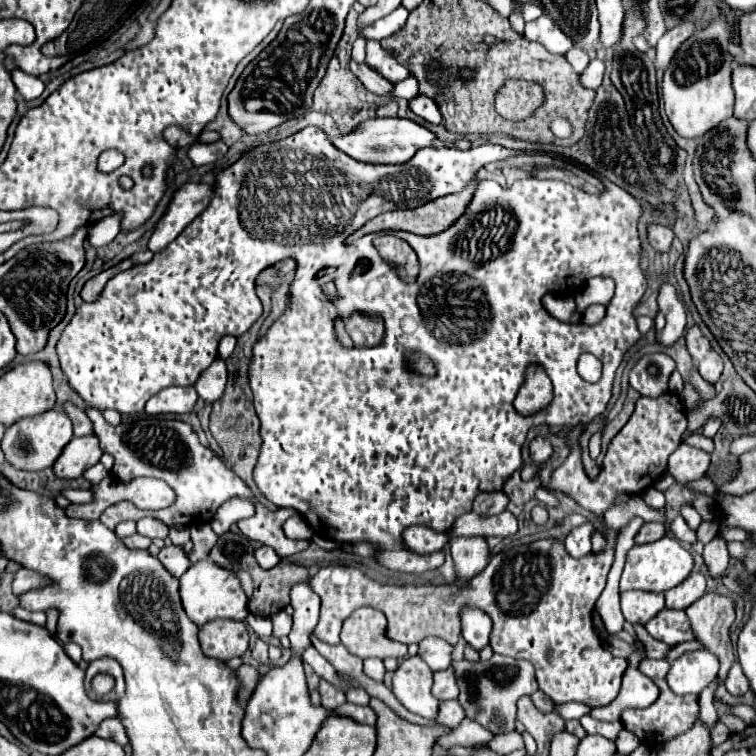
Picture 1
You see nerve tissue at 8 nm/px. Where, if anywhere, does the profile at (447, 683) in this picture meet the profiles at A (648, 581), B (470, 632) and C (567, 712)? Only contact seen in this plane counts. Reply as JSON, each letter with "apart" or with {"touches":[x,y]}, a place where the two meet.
{"A":"apart","B":"apart","C":"apart"}

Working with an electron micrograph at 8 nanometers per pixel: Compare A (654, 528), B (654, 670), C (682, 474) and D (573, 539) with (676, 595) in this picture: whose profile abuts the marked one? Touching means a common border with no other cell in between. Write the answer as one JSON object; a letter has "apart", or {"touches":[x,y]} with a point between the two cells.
{"A":"apart","B":"apart","C":"apart","D":"apart"}

